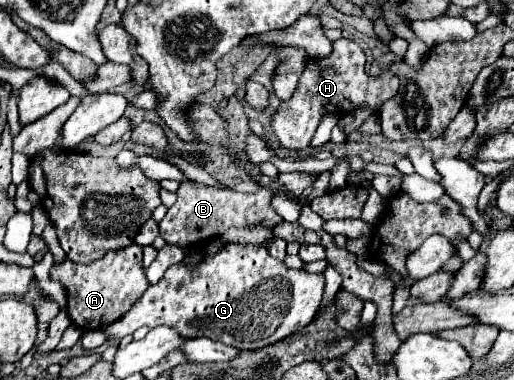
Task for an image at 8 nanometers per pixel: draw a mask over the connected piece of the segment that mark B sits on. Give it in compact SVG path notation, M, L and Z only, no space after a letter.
M181 183L177 189L177 201L167 211L163 221L159 223L159 233L167 243L177 245L193 245L199 241L209 241L219 237L229 227L245 227L253 223L267 223L267 227L274 228L283 221L270 205L271 193L263 193L263 189L255 193L237 193L231 189L213 189L203 187L199 183Z

